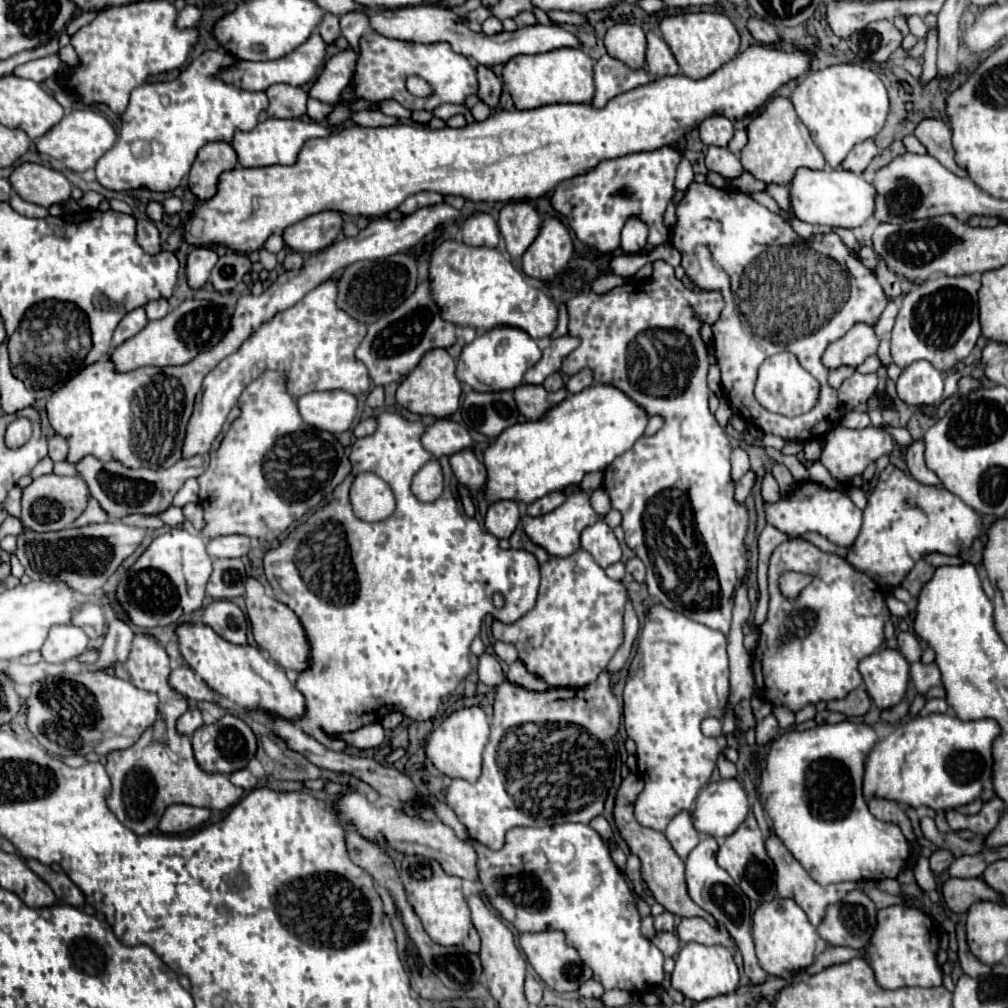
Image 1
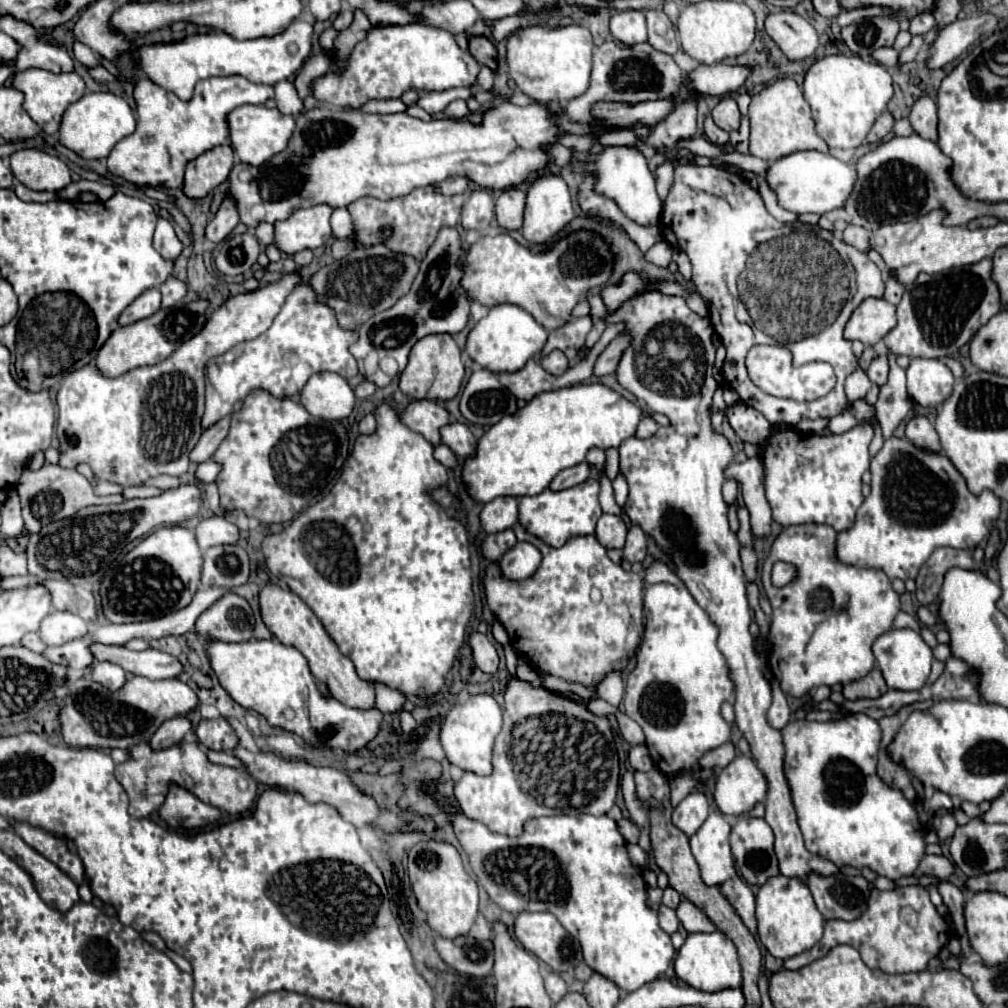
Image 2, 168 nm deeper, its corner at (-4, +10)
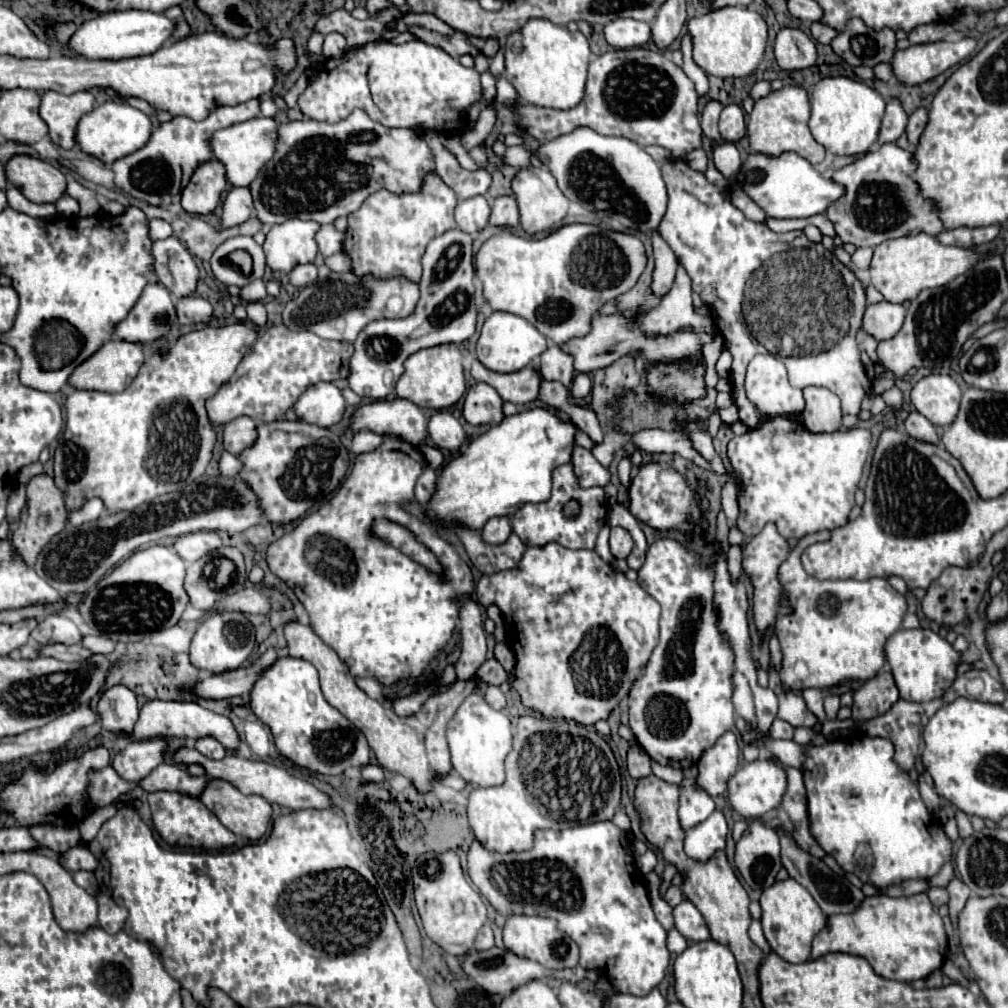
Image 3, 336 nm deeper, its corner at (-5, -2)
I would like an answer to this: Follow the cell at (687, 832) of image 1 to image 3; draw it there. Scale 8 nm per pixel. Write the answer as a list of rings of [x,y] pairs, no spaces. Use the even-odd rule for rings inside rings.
[[[684,778],[680,784],[680,822],[684,830],[690,830],[690,826],[696,826],[702,822],[702,818],[708,818],[714,812],[714,800],[708,796],[706,790],[702,790],[696,782],[696,778]]]

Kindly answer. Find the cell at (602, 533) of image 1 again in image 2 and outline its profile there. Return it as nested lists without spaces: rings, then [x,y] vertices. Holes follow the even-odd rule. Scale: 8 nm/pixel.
[[[603,514],[597,520],[595,536],[601,542],[601,546],[605,546],[607,550],[611,550],[611,548],[623,548],[625,546],[625,536],[627,536],[627,526],[625,526],[625,522],[623,522],[621,516]]]

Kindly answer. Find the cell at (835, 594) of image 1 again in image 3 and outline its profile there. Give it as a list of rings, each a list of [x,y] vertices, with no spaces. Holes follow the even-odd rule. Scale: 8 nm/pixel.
[[[820,530],[814,534],[804,536],[796,548],[792,548],[790,558],[780,566],[780,578],[784,592],[790,598],[790,604],[794,608],[794,614],[782,616],[776,622],[776,636],[782,646],[782,670],[780,680],[784,686],[788,686],[794,692],[800,692],[804,688],[820,688],[826,690],[830,686],[838,686],[838,682],[844,680],[856,680],[866,682],[874,674],[880,672],[880,668],[886,662],[884,644],[888,636],[892,636],[902,626],[902,618],[906,614],[906,598],[896,592],[886,578],[870,578],[870,580],[818,580],[806,574],[800,562],[800,554],[816,542],[826,542],[830,538],[830,530]]]

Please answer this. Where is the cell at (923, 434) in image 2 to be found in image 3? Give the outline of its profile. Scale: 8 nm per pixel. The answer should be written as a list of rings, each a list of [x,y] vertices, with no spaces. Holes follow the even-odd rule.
[[[912,410],[908,414],[908,418],[904,420],[904,424],[906,424],[906,432],[910,436],[918,438],[918,440],[924,440],[924,442],[930,442],[930,444],[938,444],[940,442],[934,424],[928,418],[924,418],[920,412]]]

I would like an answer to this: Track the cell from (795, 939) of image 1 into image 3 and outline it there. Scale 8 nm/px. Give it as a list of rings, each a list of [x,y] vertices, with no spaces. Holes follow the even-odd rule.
[[[786,878],[762,892],[760,906],[762,906],[762,928],[770,948],[792,964],[806,962],[810,958],[812,938],[826,926],[826,916],[816,904],[816,900],[810,896],[810,892],[794,878]]]

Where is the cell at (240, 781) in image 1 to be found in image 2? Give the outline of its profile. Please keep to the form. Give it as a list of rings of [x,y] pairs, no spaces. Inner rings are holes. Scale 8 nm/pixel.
[[[209,750],[207,756],[215,764],[223,764],[223,766],[231,766],[231,768],[243,768],[243,762],[237,756],[229,754],[229,752],[213,752],[213,750]]]

